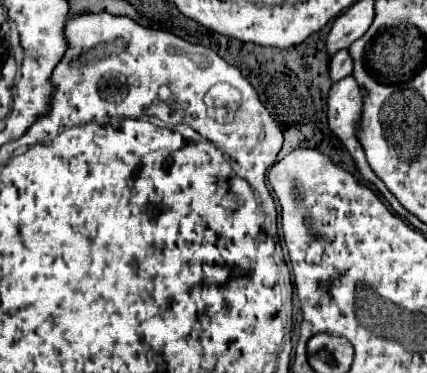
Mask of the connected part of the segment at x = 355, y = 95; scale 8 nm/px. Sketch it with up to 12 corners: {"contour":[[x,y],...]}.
{"contour":[[353,75],[333,83],[327,99],[331,131],[393,211],[411,219],[369,167],[357,139],[363,91]]}

